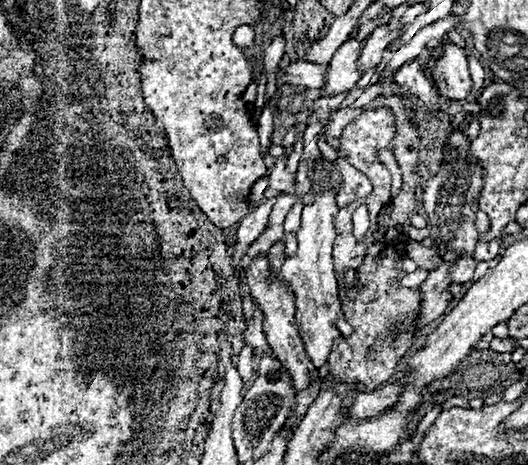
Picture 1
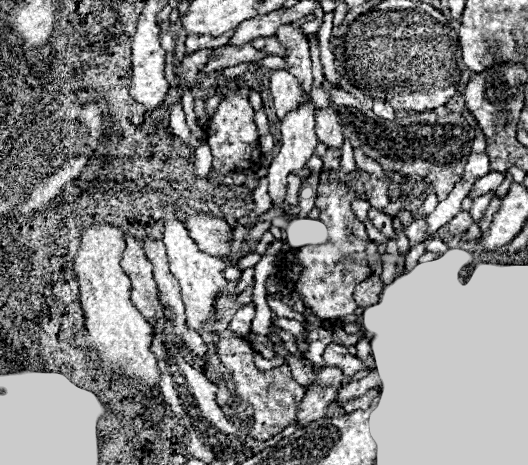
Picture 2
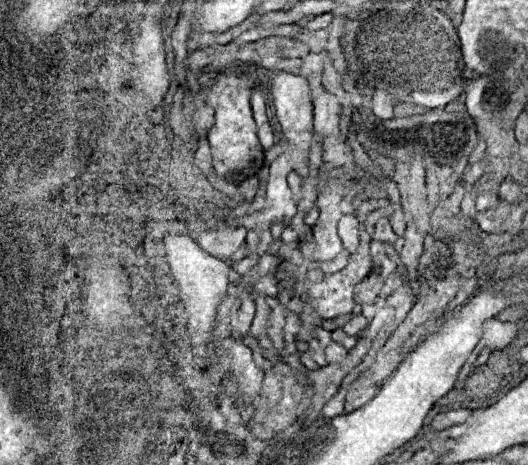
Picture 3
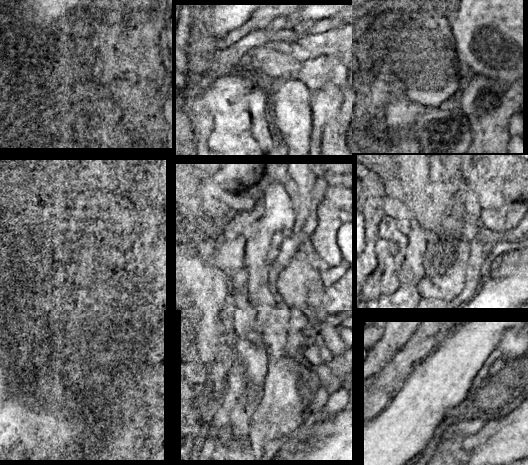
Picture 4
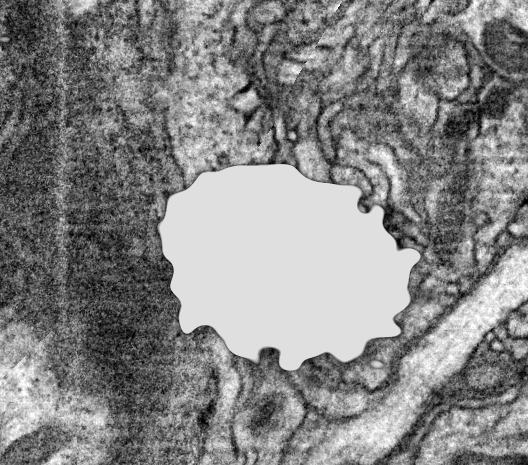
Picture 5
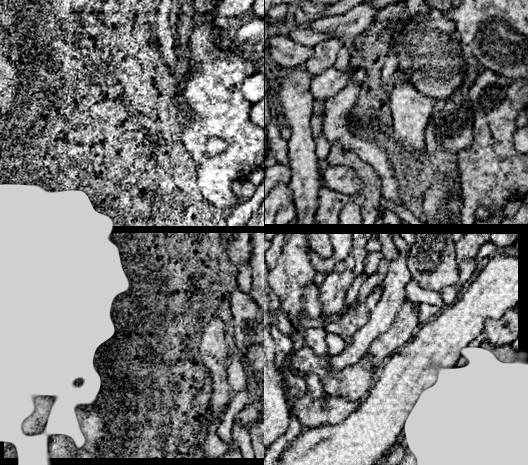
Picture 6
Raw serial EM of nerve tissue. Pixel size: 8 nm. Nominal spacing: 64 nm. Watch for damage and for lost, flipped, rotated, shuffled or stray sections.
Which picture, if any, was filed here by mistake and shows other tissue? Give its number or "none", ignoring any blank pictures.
none

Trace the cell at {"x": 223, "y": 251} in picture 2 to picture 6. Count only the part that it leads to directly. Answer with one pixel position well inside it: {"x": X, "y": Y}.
{"x": 241, "y": 247}

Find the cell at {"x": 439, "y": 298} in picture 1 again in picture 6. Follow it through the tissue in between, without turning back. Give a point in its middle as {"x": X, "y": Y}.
{"x": 408, "y": 319}

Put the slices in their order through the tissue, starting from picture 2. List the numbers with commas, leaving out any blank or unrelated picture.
2, 3, 4, 6, 5, 1

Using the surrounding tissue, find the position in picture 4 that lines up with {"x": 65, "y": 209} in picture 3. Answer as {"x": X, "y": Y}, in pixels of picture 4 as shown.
{"x": 54, "y": 214}

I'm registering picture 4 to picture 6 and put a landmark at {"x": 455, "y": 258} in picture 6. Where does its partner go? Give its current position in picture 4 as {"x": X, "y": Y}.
{"x": 469, "y": 255}

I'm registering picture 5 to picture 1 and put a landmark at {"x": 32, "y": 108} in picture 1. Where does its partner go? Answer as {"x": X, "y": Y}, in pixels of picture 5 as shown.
{"x": 33, "y": 108}

